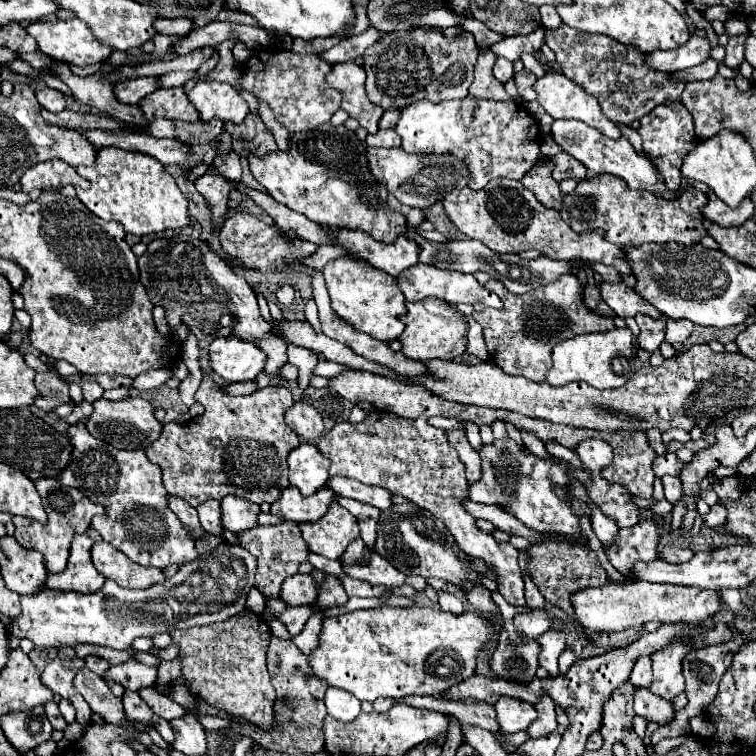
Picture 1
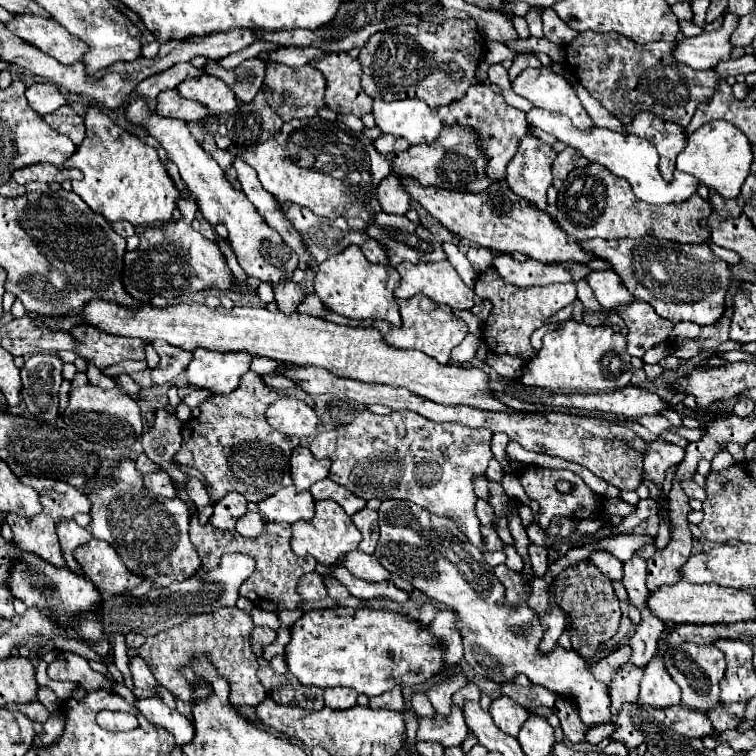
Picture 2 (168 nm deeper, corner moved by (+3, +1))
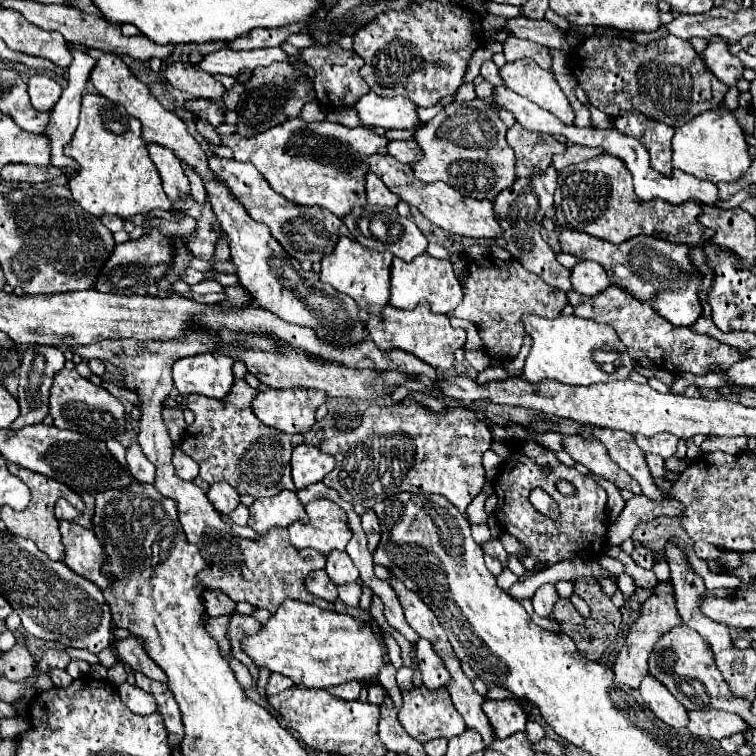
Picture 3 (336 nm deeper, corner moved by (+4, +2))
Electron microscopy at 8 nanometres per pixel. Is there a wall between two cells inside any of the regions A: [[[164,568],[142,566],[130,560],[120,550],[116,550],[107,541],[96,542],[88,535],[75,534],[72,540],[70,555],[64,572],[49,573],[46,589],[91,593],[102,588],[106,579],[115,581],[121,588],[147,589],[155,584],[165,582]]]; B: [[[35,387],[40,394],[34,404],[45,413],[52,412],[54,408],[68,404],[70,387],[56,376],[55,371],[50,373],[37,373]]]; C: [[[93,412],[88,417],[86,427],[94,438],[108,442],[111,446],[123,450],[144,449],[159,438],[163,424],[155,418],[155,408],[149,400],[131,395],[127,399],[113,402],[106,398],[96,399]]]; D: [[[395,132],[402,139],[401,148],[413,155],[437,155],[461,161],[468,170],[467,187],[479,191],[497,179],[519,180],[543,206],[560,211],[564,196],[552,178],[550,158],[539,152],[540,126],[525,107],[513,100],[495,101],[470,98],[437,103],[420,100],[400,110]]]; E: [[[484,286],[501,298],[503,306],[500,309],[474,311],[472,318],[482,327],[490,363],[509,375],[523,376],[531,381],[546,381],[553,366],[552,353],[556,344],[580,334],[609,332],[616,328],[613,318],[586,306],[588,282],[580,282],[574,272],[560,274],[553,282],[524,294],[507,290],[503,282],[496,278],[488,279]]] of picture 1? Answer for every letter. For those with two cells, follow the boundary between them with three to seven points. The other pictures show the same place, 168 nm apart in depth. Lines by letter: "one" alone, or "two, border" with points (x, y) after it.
A: two, border (94, 543), (90, 549), (91, 561), (106, 578)
B: one
C: one
D: two, border (542, 157), (530, 168), (520, 180)
E: one

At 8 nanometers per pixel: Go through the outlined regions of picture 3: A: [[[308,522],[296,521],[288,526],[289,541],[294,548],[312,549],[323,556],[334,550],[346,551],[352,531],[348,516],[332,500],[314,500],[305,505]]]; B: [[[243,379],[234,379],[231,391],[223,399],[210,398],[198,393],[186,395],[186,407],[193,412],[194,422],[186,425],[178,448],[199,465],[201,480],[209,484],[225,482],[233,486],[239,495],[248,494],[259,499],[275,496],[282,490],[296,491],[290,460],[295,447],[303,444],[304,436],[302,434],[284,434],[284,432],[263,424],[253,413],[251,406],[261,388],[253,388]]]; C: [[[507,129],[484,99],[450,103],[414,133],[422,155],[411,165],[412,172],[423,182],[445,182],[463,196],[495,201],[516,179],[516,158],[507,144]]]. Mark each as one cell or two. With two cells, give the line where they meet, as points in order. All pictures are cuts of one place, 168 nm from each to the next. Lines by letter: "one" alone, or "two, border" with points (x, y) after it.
A: one
B: one
C: one

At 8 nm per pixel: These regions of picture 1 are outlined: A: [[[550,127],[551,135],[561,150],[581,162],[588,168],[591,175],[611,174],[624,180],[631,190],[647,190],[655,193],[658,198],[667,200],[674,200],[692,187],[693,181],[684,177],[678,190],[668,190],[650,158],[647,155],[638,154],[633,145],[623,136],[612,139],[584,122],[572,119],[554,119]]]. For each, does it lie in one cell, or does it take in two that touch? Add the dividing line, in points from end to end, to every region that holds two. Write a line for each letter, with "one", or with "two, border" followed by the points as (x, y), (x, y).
A: one

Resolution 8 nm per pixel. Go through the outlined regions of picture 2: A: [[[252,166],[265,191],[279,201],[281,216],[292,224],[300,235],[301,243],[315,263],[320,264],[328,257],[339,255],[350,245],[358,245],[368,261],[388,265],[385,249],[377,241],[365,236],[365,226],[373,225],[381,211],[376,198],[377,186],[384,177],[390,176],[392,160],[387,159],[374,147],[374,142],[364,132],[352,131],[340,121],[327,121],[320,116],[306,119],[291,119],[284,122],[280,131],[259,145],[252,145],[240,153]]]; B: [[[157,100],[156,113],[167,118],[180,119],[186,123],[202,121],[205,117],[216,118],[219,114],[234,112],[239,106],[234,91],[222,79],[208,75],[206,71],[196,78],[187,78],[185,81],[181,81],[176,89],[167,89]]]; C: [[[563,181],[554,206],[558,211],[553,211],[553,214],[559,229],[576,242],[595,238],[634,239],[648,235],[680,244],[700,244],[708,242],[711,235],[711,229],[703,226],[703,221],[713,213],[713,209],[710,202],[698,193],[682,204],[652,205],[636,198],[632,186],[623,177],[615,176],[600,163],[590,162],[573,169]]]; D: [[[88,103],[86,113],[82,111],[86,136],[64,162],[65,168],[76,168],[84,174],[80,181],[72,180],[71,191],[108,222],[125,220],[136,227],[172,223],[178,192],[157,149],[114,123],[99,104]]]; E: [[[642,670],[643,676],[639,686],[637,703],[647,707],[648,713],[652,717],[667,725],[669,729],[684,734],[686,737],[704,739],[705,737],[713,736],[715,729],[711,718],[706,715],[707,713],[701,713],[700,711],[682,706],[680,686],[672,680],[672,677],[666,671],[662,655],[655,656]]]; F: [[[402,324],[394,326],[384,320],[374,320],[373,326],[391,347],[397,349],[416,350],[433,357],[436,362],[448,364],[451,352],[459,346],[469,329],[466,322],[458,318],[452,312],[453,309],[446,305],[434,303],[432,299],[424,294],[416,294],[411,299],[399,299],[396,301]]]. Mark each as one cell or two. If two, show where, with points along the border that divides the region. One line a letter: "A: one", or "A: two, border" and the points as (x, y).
A: two, border (279, 202), (291, 201), (322, 216), (341, 216), (352, 228), (363, 232)
B: two, border (176, 89), (182, 96), (203, 104), (210, 116)
C: one
D: one
E: two, border (680, 704), (673, 704), (665, 708), (647, 708)
F: one

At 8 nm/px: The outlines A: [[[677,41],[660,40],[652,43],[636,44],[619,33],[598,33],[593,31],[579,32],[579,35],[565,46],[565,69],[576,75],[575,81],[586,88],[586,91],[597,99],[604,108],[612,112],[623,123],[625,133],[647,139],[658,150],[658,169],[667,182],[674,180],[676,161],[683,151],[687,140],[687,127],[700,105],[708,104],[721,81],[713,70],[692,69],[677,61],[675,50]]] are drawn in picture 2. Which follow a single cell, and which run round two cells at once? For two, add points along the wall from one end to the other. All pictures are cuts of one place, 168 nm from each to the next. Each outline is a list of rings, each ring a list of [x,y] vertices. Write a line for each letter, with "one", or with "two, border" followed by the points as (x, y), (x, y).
A: two, border (624, 125), (638, 112), (647, 110), (662, 120), (672, 121), (681, 125), (686, 130)

